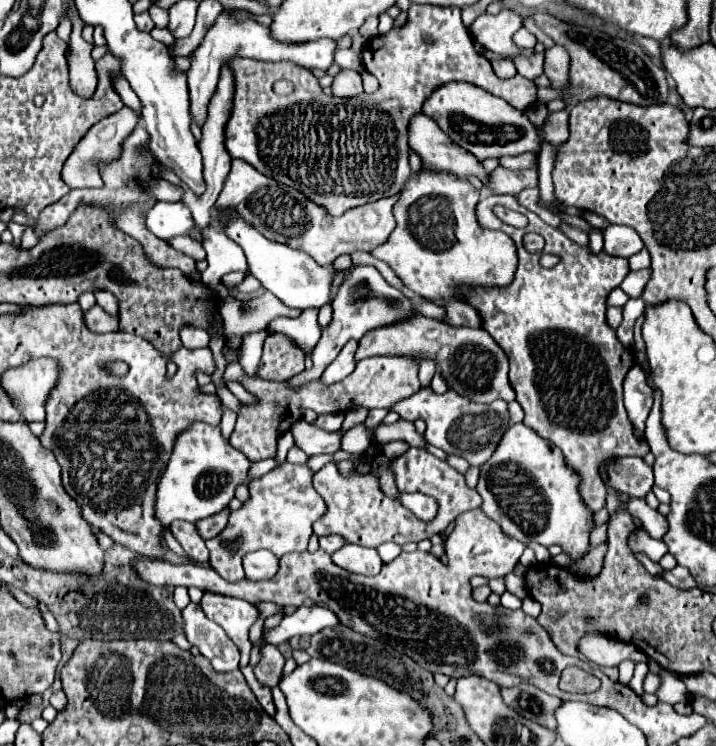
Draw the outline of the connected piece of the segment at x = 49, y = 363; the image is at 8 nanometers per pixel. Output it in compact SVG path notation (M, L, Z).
M34 360L4 374L2 386L14 398L26 422L44 420L44 402L58 380L58 364L54 360Z

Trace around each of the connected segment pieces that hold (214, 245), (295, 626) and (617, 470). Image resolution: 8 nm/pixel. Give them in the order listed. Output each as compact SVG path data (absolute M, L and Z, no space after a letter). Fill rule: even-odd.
M206 228L206 232L202 232L202 246L206 250L208 260L208 268L202 272L202 282L206 286L216 288L220 284L220 278L228 272L234 270L248 272L242 248L226 234L214 228Z
M300 606L296 612L286 614L282 618L282 622L272 632L268 632L266 640L270 644L278 646L280 642L286 642L292 636L310 636L310 634L316 634L316 632L320 632L324 628L334 628L338 624L340 624L338 616L334 616L334 612L330 612L328 608ZM328 614L332 614L332 622L330 622Z
M618 458L606 464L606 472L608 486L636 498L644 498L654 484L652 466L648 466L642 458Z

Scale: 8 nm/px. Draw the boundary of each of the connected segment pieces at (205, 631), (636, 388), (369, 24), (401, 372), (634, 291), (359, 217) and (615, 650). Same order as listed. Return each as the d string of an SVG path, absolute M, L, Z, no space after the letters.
M190 602L184 610L184 632L188 640L200 650L202 656L206 656L216 672L230 672L238 668L240 652L234 648L234 642L222 632L222 628L206 618L202 614L202 608L198 604Z
M634 366L624 380L624 406L638 436L644 436L644 420L654 404L654 390L648 386L640 366Z
M378 17L368 18L364 24L359 28L359 33L367 40L378 35Z
M374 356L360 360L350 376L342 382L332 386L324 386L320 380L304 384L302 388L290 388L284 382L270 382L262 380L260 376L246 378L240 364L228 364L224 370L222 380L242 382L242 386L256 394L260 404L258 406L242 406L238 412L236 428L230 436L230 444L240 450L248 460L266 460L276 456L276 440L282 432L286 432L304 412L304 408L314 410L316 414L328 412L348 412L354 406L364 408L392 408L396 402L410 398L414 392L420 390L418 379L418 360L406 360L406 356Z
M650 268L632 270L632 272L624 278L624 282L620 284L620 288L622 288L628 296L636 298L636 296L642 294L642 288L646 286L646 280L650 280Z
M232 160L230 174L224 180L224 188L216 200L218 208L232 206L236 212L258 228L266 238L276 242L286 242L292 248L304 250L320 266L330 266L340 254L350 254L356 250L374 250L378 244L386 242L390 232L396 226L392 216L392 206L396 204L398 194L346 210L342 216L330 216L322 206L308 200L302 192L290 186L274 186L274 180L260 174L254 166L244 160Z
M588 634L580 640L580 652L590 662L596 662L600 666L618 666L626 659L631 659L634 662L649 659L633 644L616 642L614 638L606 640L604 636L594 636L594 634Z

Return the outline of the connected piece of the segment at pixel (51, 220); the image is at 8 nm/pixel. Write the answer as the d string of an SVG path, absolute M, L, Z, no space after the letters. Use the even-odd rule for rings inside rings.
M138 122L138 126L134 128L134 132L128 136L128 140L122 144L122 156L112 162L102 166L102 178L104 178L104 188L98 190L70 190L62 200L46 206L40 216L34 220L34 232L36 236L44 236L46 232L52 232L54 228L60 228L60 224L66 222L66 218L80 206L80 204L94 204L96 208L104 208L108 210L108 214L112 214L114 218L114 226L130 236L134 236L134 240L138 240L142 244L142 250L146 254L146 258L152 260L152 264L160 266L160 268L180 268L184 274L194 274L196 272L196 262L192 258L188 258L182 252L176 252L168 242L158 240L148 228L146 228L146 212L150 210L150 206L156 204L156 198L146 190L146 186L154 186L154 182L162 176L162 164L158 160L154 160L152 152L150 152L150 134L146 132L144 124Z

